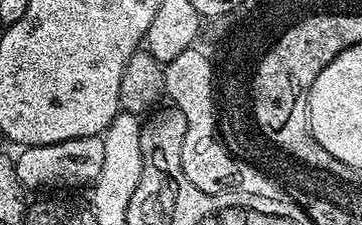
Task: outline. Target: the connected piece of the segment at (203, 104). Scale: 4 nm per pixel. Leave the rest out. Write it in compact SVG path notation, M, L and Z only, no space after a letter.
M173 61L164 65L165 96L179 110L183 110L183 118L187 118L187 134L183 138L183 154L181 165L183 174L187 174L187 182L195 186L195 190L203 190L203 194L219 194L236 189L241 180L243 164L225 148L219 135L219 104L215 99L215 66L207 66L205 70L193 70L189 80L183 80L179 74L181 66Z

